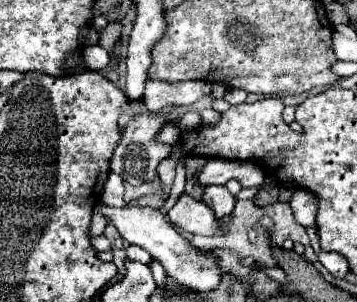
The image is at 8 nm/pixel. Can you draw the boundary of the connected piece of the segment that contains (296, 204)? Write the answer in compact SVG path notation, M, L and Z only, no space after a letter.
M295 189L289 204L293 211L293 215L295 215L295 219L297 219L297 223L301 223L303 227L315 227L317 199L313 197L313 193Z

